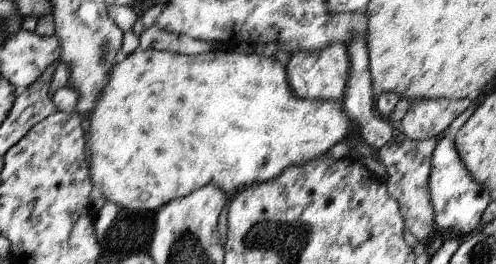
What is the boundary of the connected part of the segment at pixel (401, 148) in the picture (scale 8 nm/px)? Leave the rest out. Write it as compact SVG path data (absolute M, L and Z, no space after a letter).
M403 132L394 136L378 150L380 162L387 168L385 177L387 188L394 196L401 211L405 215L406 228L417 238L418 241L428 238L428 234L434 231L435 210L429 192L429 179L432 175L432 156L437 148L436 137L423 141L412 140Z

